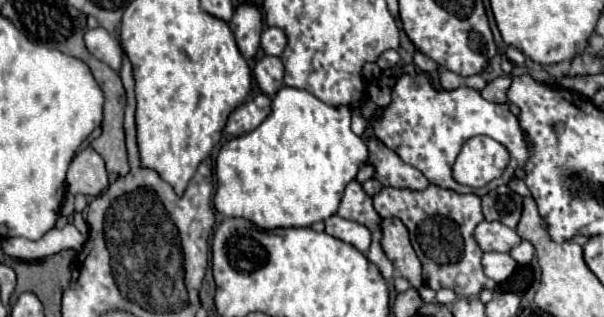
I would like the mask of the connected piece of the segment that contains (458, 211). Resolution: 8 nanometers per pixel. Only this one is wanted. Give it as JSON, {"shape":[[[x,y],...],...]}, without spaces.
{"shape":[[[384,186],[374,198],[374,208],[382,218],[400,218],[410,230],[410,240],[422,264],[424,284],[432,290],[450,288],[458,298],[478,296],[484,288],[494,290],[496,282],[482,270],[482,250],[474,240],[474,228],[484,220],[480,198],[476,194],[456,194],[440,186],[428,186],[422,192]]]}

